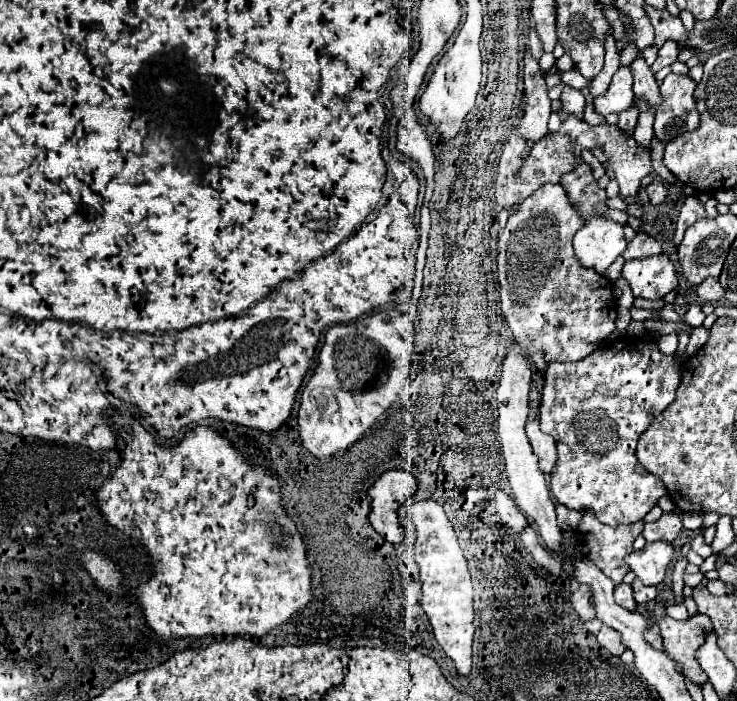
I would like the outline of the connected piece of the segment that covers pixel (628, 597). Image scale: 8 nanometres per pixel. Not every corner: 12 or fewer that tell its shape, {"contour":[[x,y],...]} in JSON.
{"contour":[[618,584],[614,600],[626,608],[634,610],[636,602],[632,596],[632,586]]}

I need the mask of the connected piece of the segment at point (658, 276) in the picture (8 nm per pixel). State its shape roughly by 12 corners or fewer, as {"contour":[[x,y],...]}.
{"contour":[[666,254],[626,262],[634,296],[660,300],[678,288]]}

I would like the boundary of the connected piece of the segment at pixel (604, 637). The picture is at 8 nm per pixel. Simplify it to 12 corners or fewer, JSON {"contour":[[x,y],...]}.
{"contour":[[602,626],[596,638],[602,648],[612,656],[620,656],[626,650],[618,632]]}

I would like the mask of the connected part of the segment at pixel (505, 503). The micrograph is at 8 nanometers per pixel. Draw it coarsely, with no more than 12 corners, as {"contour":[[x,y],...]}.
{"contour":[[496,494],[504,524],[514,532],[528,526],[512,496]]}

